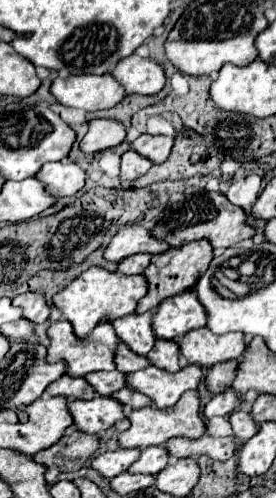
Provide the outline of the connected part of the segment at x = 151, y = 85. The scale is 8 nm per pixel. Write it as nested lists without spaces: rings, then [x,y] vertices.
[[[136,54],[122,58],[112,70],[112,76],[126,94],[158,94],[166,82],[164,70],[156,60],[140,58]]]

